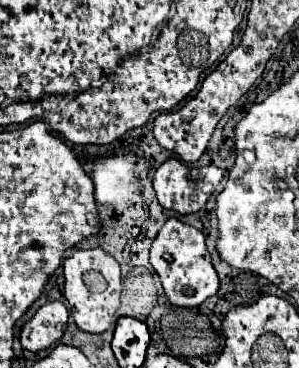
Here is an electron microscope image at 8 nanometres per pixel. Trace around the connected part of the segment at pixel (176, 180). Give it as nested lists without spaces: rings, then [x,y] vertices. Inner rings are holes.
[[[167,159],[153,177],[153,189],[157,193],[157,201],[159,205],[163,205],[163,209],[173,209],[181,215],[189,215],[189,213],[197,213],[207,199],[211,197],[211,193],[219,187],[224,172],[217,169],[215,165],[207,165],[207,167],[189,167],[185,163],[181,163],[179,159]]]

